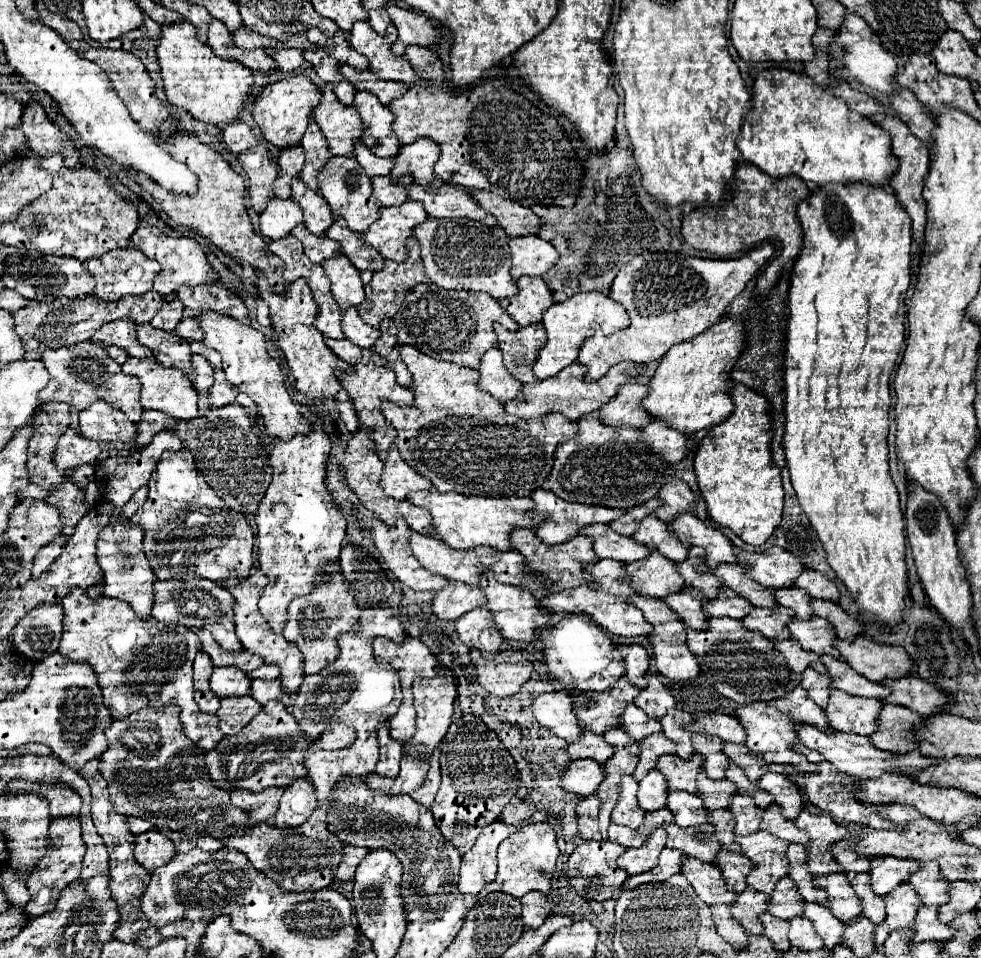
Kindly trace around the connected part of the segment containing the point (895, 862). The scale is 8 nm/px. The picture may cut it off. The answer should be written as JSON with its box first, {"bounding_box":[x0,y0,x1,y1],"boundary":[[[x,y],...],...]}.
{"bounding_box":[871,856,917,896],"boundary":[[[875,856],[871,862],[871,888],[875,894],[883,896],[885,892],[891,892],[897,884],[905,882],[905,876],[917,868],[917,860],[901,860],[895,856]]]}

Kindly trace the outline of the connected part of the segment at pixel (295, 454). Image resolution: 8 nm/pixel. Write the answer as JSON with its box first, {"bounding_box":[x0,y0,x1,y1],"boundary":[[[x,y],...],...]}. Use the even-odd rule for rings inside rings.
{"bounding_box":[255,418,345,632],"boundary":[[[323,418],[317,420],[315,426],[307,434],[295,434],[293,440],[281,440],[281,438],[269,438],[271,440],[271,452],[269,452],[269,466],[273,468],[273,480],[257,508],[255,522],[257,522],[257,558],[259,566],[269,576],[269,584],[265,586],[265,592],[261,594],[261,614],[269,622],[269,626],[275,632],[283,632],[285,620],[287,620],[287,606],[293,598],[311,594],[317,580],[323,580],[321,568],[329,564],[339,564],[339,556],[345,544],[345,518],[337,510],[335,504],[331,504],[331,496],[325,488],[325,466],[327,456],[331,450],[331,440],[323,432]]]}

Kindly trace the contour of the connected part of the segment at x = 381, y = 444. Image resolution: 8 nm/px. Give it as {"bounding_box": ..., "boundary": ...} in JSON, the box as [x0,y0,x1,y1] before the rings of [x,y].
{"bounding_box":[371,424,395,460],"boundary":[[[385,424],[385,426],[381,426],[381,428],[373,428],[373,430],[371,430],[371,438],[373,438],[375,444],[377,444],[377,456],[379,456],[381,460],[385,460],[385,458],[387,458],[387,452],[389,452],[389,446],[391,446],[393,440],[395,440],[395,430],[393,430],[389,424]]]}

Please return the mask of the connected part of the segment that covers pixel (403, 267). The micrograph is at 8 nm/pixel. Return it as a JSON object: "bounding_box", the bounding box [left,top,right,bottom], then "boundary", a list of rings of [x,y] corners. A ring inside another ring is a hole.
{"bounding_box":[357,238,429,328],"boundary":[[[409,238],[407,248],[409,248],[409,254],[407,254],[407,258],[403,262],[385,260],[385,266],[379,272],[373,272],[373,280],[365,286],[365,300],[357,306],[357,310],[359,310],[359,316],[363,318],[363,322],[371,324],[373,328],[379,328],[379,322],[383,318],[393,318],[397,314],[397,310],[403,304],[405,292],[409,292],[409,288],[413,288],[419,282],[429,282],[429,278],[427,278],[427,274],[423,270],[417,240]]]}

